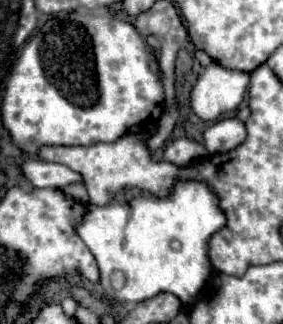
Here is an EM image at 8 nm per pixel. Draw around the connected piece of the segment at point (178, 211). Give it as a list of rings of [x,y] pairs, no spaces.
[[[176,180],[166,198],[142,194],[126,204],[86,204],[76,234],[94,254],[102,276],[100,284],[112,302],[138,304],[160,292],[170,292],[184,304],[192,304],[212,276],[208,240],[222,226],[226,226],[226,214],[210,186],[200,180]]]

